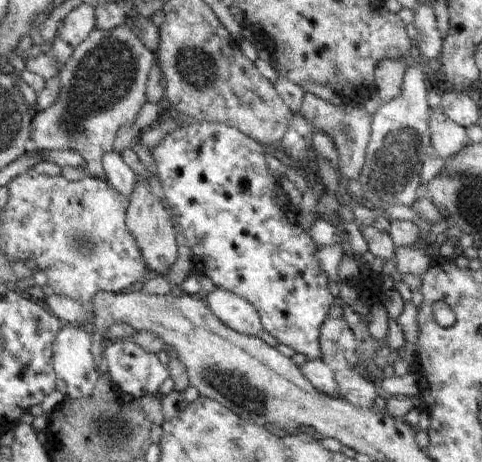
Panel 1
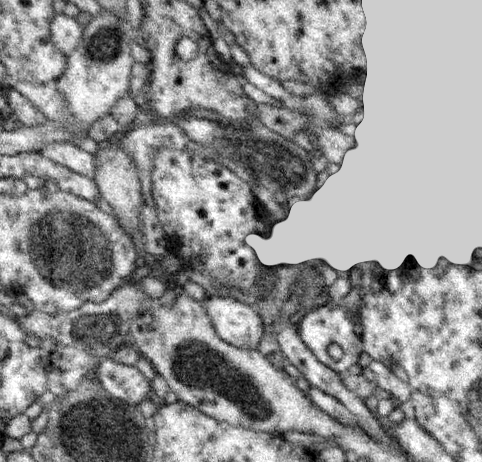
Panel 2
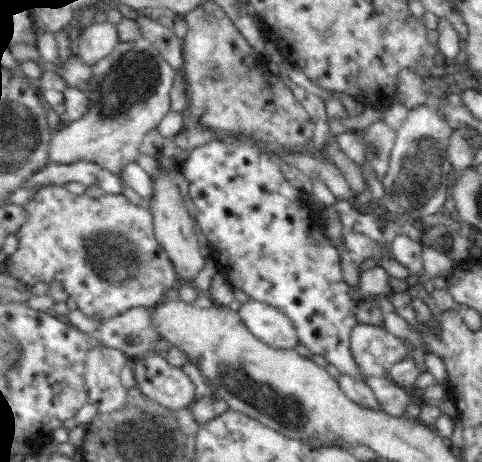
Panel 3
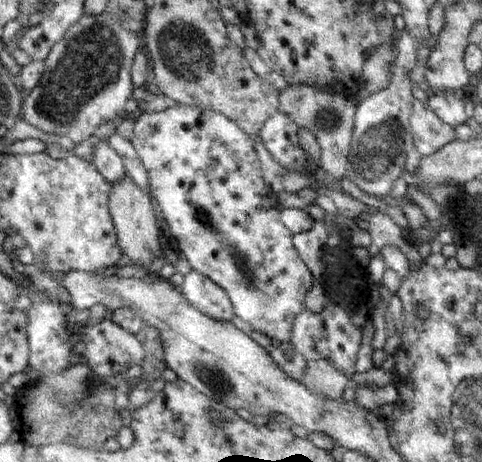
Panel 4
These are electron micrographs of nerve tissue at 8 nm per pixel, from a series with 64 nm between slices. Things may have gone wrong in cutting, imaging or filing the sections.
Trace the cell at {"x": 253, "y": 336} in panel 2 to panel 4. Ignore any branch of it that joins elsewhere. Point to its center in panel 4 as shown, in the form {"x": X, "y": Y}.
{"x": 200, "y": 290}

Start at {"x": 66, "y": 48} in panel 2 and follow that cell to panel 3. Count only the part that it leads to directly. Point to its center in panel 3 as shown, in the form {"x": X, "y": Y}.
{"x": 98, "y": 41}

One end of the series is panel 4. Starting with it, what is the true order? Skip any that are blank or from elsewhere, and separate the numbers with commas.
4, 1, 3, 2

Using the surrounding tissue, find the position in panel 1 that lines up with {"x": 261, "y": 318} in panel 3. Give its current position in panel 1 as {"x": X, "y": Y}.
{"x": 234, "y": 307}

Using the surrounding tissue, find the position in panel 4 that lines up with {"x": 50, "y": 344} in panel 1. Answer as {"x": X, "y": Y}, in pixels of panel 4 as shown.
{"x": 27, "y": 322}

